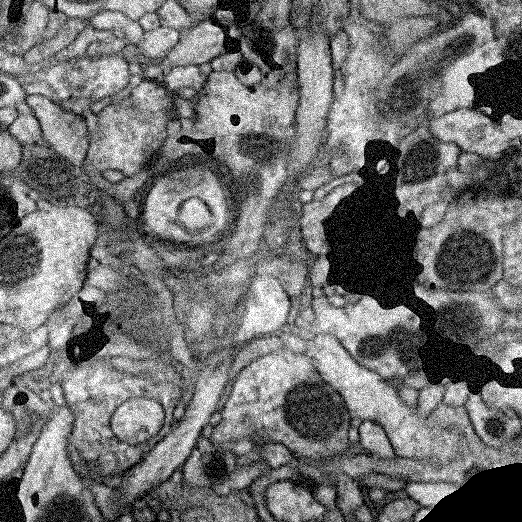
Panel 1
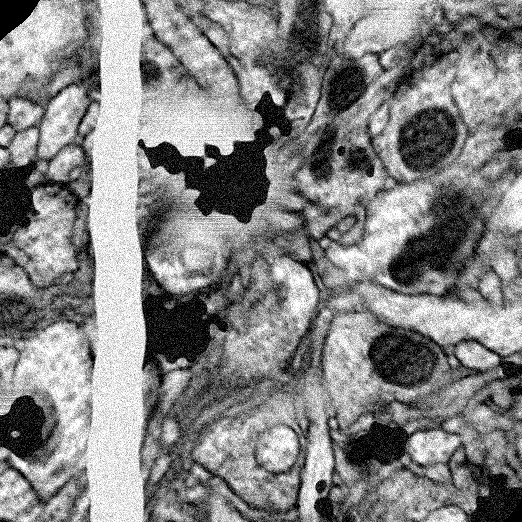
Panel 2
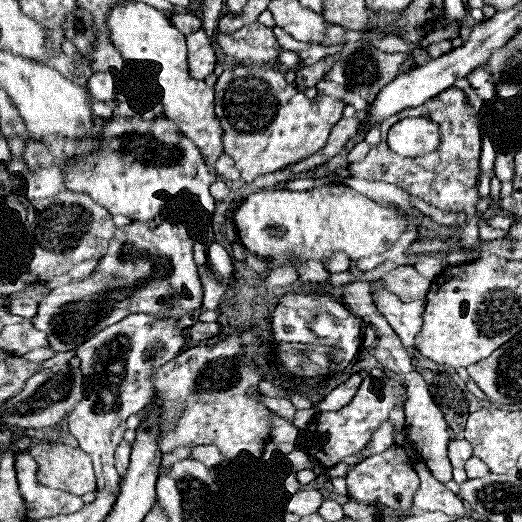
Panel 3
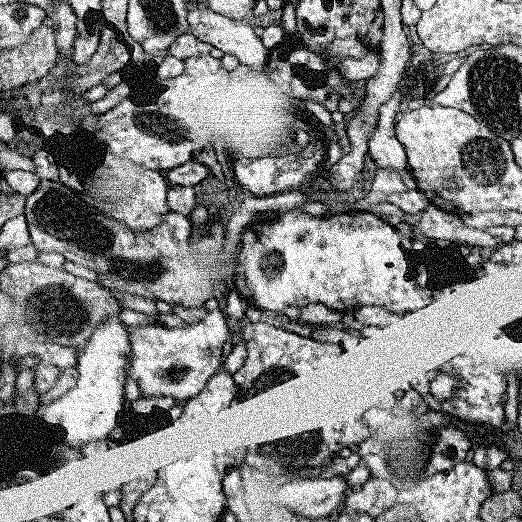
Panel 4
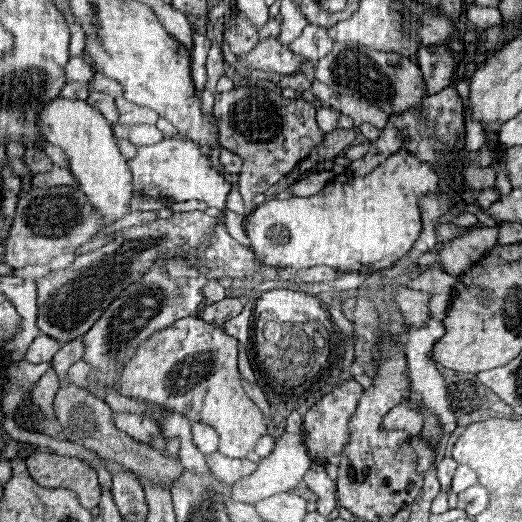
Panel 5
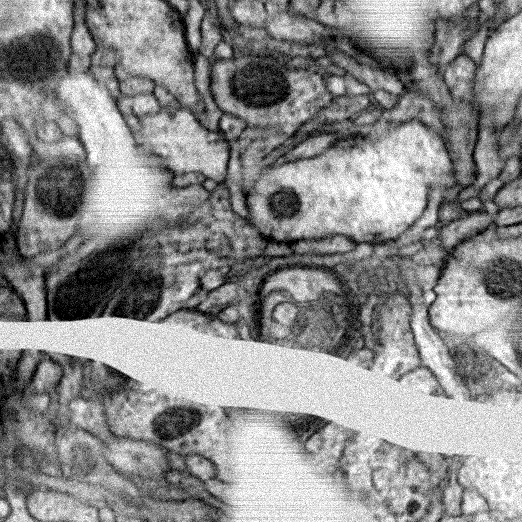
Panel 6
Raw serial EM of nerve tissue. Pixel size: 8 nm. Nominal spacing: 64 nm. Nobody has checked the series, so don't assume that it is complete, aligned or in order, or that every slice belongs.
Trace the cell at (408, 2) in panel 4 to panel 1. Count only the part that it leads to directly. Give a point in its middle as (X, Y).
(26, 130)

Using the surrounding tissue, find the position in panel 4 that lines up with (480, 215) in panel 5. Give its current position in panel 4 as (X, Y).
(478, 253)

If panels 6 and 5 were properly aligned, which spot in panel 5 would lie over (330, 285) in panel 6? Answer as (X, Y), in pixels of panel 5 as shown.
(312, 309)

